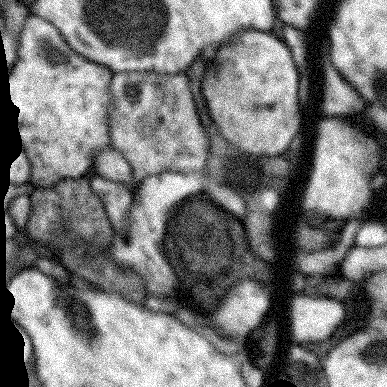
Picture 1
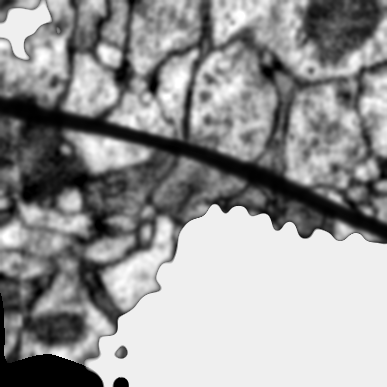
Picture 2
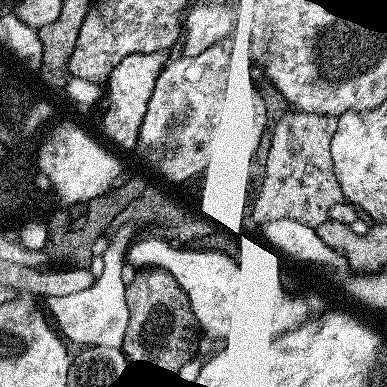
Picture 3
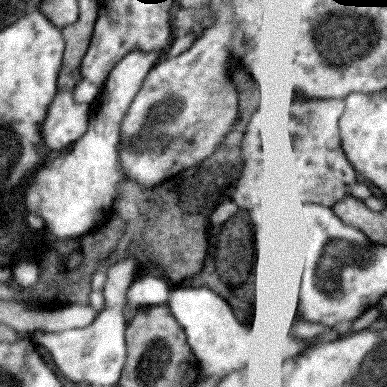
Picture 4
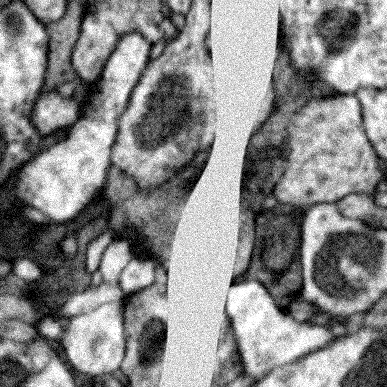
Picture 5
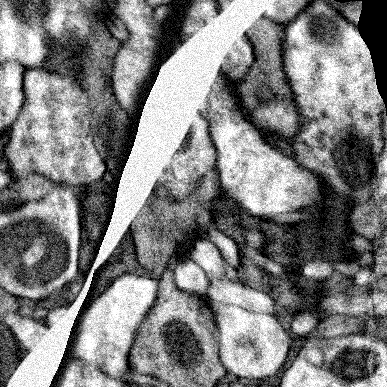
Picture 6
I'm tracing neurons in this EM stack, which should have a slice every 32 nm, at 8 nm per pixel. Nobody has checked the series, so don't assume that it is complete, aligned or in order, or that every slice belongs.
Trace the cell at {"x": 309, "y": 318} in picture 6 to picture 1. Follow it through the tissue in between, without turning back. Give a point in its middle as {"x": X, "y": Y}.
{"x": 302, "y": 320}

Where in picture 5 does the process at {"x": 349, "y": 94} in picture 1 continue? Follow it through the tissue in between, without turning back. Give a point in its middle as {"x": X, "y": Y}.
{"x": 50, "y": 113}

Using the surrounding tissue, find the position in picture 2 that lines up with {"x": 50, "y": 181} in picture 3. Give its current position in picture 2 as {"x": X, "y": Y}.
{"x": 76, "y": 150}

